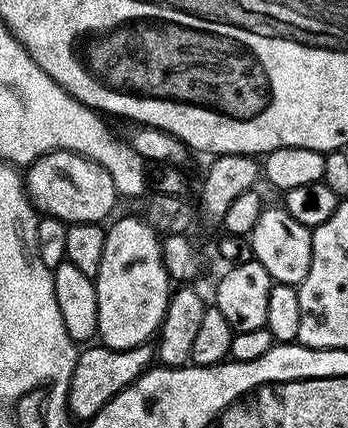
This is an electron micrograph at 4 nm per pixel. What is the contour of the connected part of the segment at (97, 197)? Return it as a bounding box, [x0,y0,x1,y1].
[23,151,119,225]

